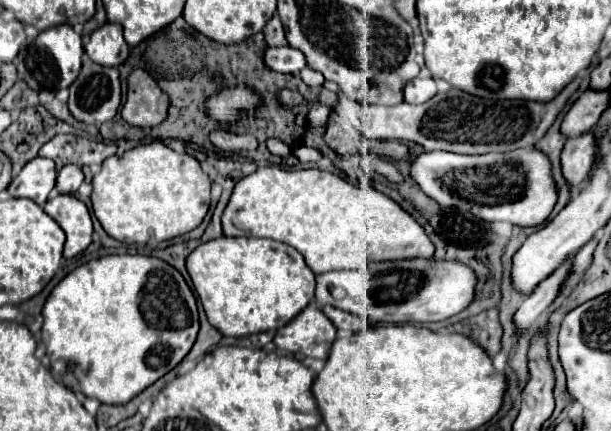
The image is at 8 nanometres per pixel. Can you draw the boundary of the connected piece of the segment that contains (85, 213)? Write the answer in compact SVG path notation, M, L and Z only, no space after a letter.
M56 195L48 199L44 211L64 229L64 257L70 259L82 253L92 243L92 217L88 207L74 195Z

